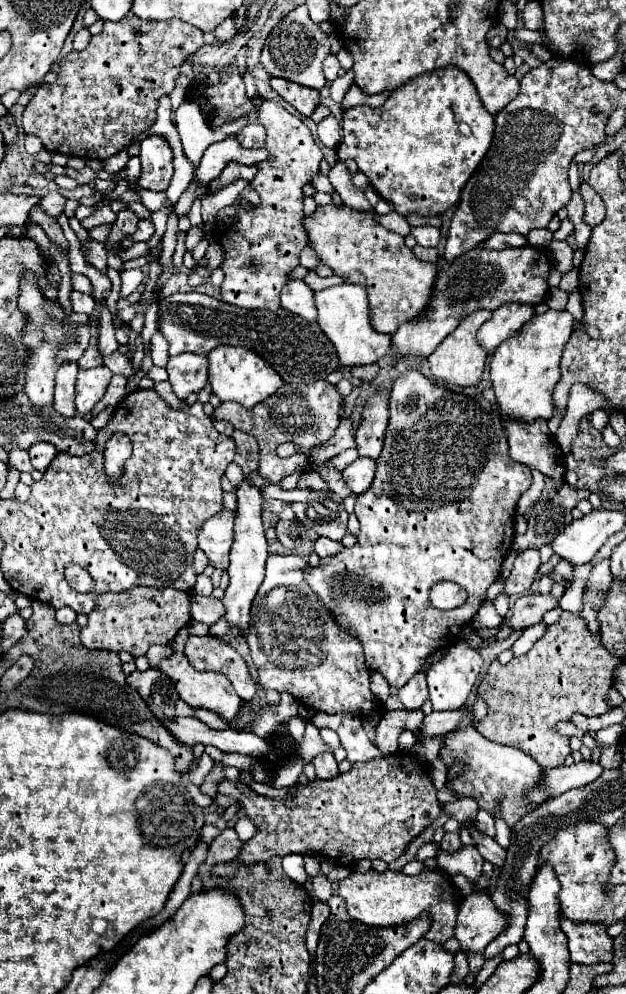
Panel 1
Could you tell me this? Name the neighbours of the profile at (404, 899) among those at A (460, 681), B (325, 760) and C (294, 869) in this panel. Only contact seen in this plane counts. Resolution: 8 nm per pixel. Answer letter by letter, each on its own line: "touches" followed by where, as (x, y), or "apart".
A: apart
B: apart
C: apart

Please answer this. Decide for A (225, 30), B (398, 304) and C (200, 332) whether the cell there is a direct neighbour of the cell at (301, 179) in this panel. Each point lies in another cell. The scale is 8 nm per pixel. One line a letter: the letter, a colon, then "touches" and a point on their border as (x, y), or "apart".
A: apart
B: touches (306, 229)
C: touches (249, 309)

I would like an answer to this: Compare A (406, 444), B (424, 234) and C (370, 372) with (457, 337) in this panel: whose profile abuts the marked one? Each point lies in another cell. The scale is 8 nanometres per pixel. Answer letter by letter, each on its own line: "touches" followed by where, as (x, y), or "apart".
A: touches (440, 382)
B: apart
C: apart

